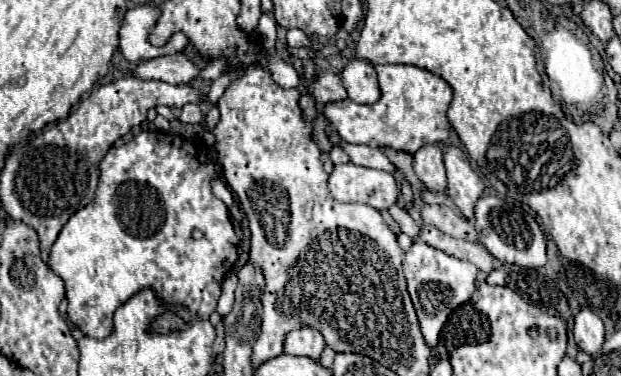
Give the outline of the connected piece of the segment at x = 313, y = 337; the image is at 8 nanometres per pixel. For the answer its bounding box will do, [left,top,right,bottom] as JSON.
[285,327,325,359]

